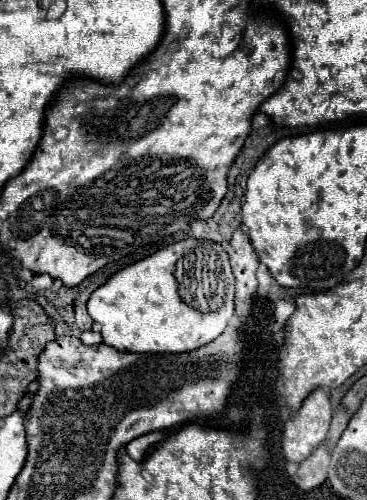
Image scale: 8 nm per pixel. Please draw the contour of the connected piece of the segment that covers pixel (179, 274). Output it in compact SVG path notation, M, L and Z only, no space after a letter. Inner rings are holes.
M187 238L123 268L99 286L87 310L101 326L103 344L121 352L181 354L215 340L235 314L235 276L217 242Z

